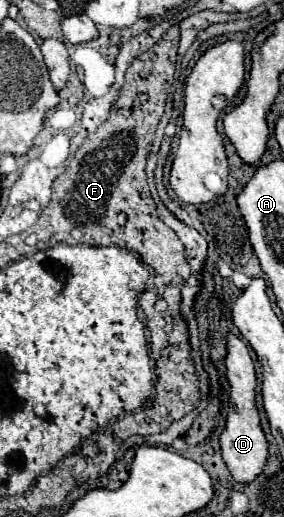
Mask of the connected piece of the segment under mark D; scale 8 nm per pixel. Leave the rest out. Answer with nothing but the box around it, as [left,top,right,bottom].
[220,334,268,484]

